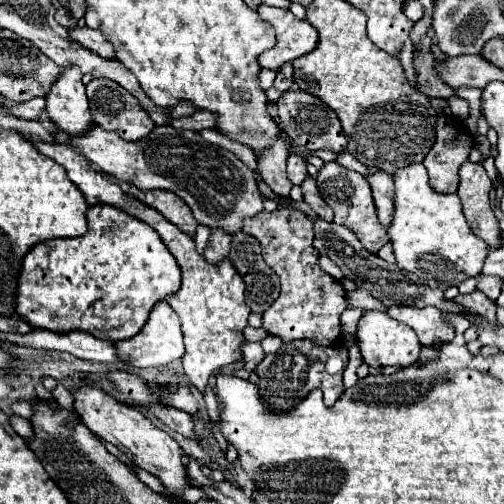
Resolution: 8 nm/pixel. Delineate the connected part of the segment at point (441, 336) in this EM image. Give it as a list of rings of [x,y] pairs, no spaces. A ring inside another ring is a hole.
[[[393,306],[387,310],[387,314],[411,326],[423,346],[435,346],[437,342],[449,344],[455,338],[453,326],[447,326],[447,322],[443,322],[441,310],[435,306]]]

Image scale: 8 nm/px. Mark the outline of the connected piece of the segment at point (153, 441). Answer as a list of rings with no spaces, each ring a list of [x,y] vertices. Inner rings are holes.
[[[81,386],[73,392],[73,406],[77,414],[81,416],[83,424],[97,434],[101,440],[117,446],[123,454],[127,454],[139,468],[147,470],[149,474],[157,476],[169,490],[183,490],[187,488],[187,474],[185,466],[181,462],[181,446],[161,428],[153,426],[151,420],[145,418],[145,414],[133,406],[127,406],[125,402],[115,400],[105,390],[95,386]]]

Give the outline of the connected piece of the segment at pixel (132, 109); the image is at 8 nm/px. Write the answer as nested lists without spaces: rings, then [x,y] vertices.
[[[95,78],[95,80],[91,80],[87,84],[87,98],[89,98],[89,106],[91,106],[93,120],[101,128],[121,134],[121,138],[125,138],[125,140],[135,142],[135,140],[143,138],[143,136],[147,136],[155,128],[153,120],[141,108],[139,100],[133,94],[129,94],[123,86],[119,86],[117,82],[113,82],[113,80],[107,80],[107,78]]]

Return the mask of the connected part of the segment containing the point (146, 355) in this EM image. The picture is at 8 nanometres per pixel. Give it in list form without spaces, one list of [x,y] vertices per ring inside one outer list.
[[[159,302],[147,324],[143,326],[143,330],[133,336],[133,338],[127,338],[127,340],[119,340],[119,342],[113,342],[115,350],[117,350],[117,356],[121,362],[125,364],[131,364],[131,366],[137,366],[137,368],[147,368],[147,366],[165,366],[177,358],[183,356],[185,348],[183,348],[183,332],[179,330],[179,316],[173,312],[173,308],[167,304],[167,302]]]

